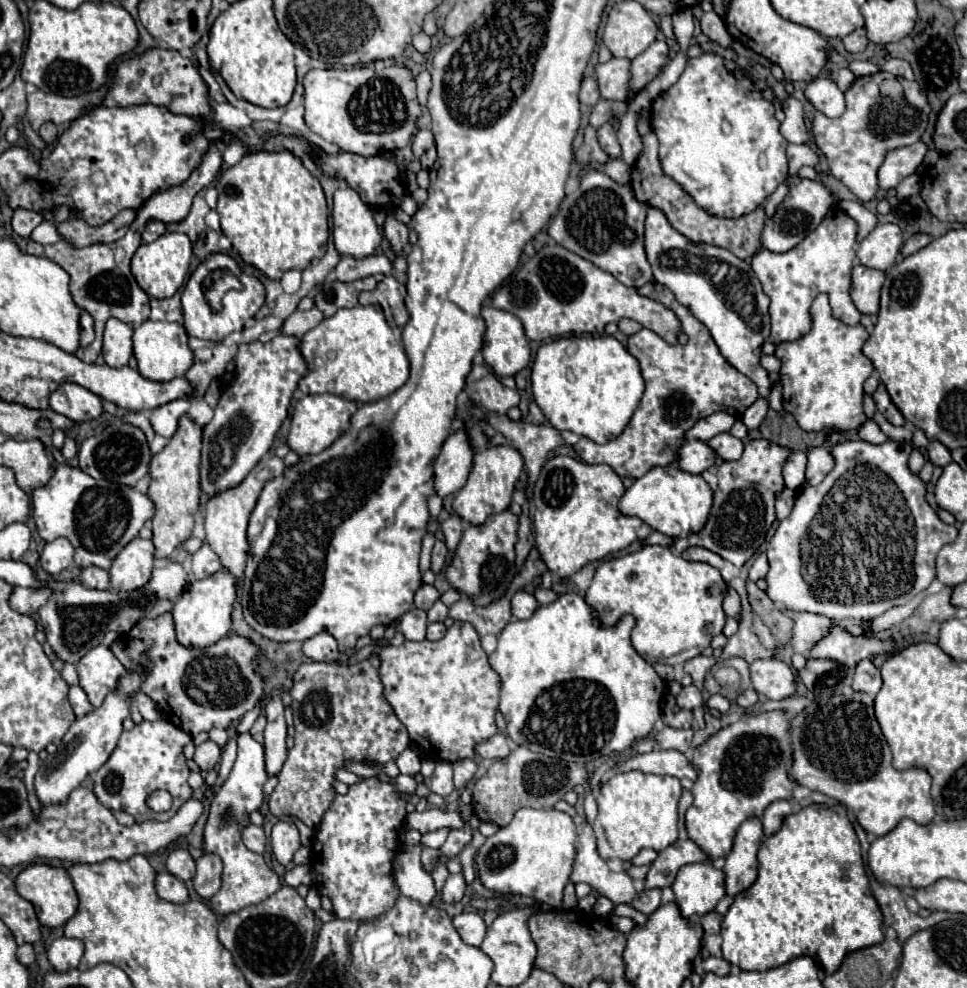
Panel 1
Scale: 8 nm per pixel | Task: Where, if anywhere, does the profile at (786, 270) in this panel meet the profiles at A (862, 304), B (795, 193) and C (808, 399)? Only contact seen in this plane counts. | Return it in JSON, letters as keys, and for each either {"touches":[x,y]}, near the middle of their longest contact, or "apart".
{"A":{"touches":[850,289]},"B":{"touches":[802,239]},"C":{"touches":[810,321]}}

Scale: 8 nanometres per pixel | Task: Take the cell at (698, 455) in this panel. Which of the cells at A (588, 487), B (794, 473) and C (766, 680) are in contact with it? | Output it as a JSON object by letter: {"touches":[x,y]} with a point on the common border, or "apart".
{"A":"apart","B":"apart","C":"apart"}

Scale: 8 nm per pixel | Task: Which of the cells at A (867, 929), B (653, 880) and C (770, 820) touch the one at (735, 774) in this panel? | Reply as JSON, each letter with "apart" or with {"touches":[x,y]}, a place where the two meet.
{"A":{"touches":[736,832]},"B":{"touches":[699,848]},"C":{"touches":[772,802]}}

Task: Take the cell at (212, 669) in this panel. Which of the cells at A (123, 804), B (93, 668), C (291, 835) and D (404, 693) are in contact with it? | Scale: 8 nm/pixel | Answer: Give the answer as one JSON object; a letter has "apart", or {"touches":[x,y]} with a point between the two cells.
{"A":{"touches":[178,727]},"B":{"touches":[116,657]},"C":"apart","D":"apart"}

